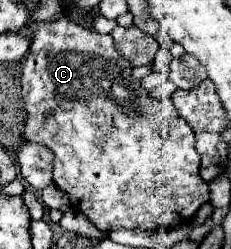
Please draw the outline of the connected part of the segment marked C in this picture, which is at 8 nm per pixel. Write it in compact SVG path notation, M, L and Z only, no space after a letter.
M62 16L60 20L54 20L54 22L32 20L28 26L32 30L32 44L30 44L30 52L28 52L24 70L22 70L22 98L26 102L26 114L28 114L24 138L30 142L36 142L36 144L44 144L46 148L50 148L54 152L54 184L68 194L72 208L82 212L102 232L114 232L114 230L122 230L122 228L144 228L144 230L152 230L152 232L168 232L172 228L188 224L190 218L196 214L196 210L208 202L208 184L198 174L200 156L194 148L192 128L180 116L176 116L172 112L172 108L170 108L170 112L158 112L160 106L172 106L172 104L170 102L166 102L166 104L154 102L150 98L150 94L146 90L142 90L140 80L130 78L132 66L128 64L126 58L122 58L116 52L112 36L98 34L92 28L84 28L76 22L72 22L68 16Z

